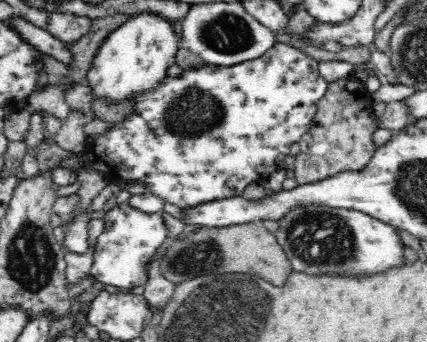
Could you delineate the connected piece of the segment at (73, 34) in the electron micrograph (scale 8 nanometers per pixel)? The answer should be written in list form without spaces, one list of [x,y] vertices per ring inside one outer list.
[[[52,12],[49,16],[48,32],[60,41],[73,42],[92,32],[94,21],[75,14],[58,14]]]

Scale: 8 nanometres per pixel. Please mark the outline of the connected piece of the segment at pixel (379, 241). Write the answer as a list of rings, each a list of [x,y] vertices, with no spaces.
[[[320,205],[308,206],[308,209],[294,213],[288,212],[286,215],[280,222],[280,231],[275,235],[296,272],[314,274],[314,276],[346,274],[348,278],[368,278],[368,276],[378,276],[378,274],[384,274],[392,268],[400,268],[406,264],[405,245],[401,235],[392,226],[371,218],[368,214]]]

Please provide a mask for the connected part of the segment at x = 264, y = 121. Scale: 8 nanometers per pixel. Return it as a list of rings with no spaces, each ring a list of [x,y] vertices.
[[[276,42],[260,58],[248,60],[248,62],[242,62],[242,64],[236,64],[236,66],[214,66],[204,63],[201,67],[185,69],[179,77],[168,76],[158,91],[150,95],[143,95],[132,101],[135,104],[135,109],[138,110],[133,118],[127,119],[127,122],[124,123],[117,123],[104,136],[87,139],[87,148],[83,152],[85,164],[92,166],[92,170],[102,173],[108,184],[139,180],[146,185],[148,192],[165,198],[168,203],[175,204],[181,209],[196,208],[196,206],[226,198],[242,197],[242,192],[248,184],[251,182],[262,183],[269,174],[283,169],[284,160],[286,156],[290,155],[290,146],[299,142],[302,136],[308,133],[317,112],[317,104],[326,95],[329,86],[326,79],[322,77],[318,64],[320,64],[320,61],[315,60],[312,56],[290,45],[290,43]]]

